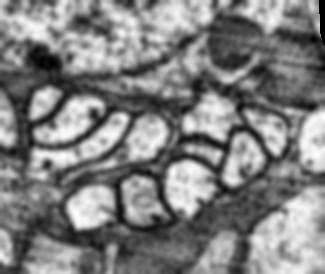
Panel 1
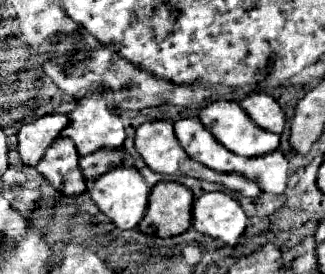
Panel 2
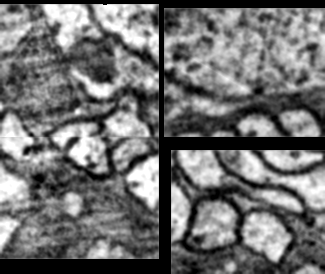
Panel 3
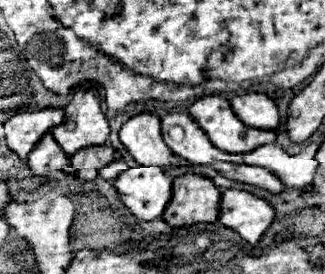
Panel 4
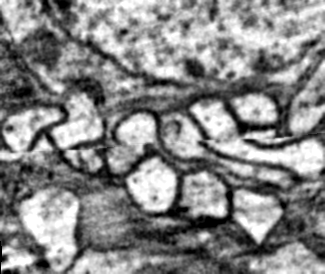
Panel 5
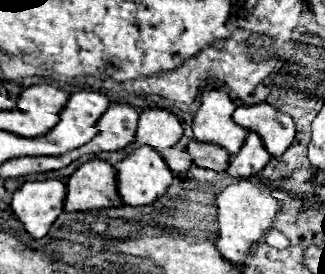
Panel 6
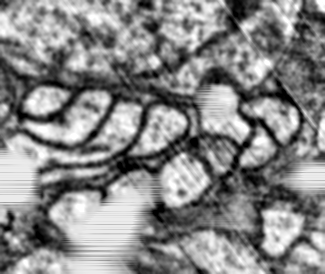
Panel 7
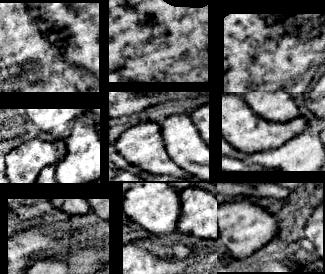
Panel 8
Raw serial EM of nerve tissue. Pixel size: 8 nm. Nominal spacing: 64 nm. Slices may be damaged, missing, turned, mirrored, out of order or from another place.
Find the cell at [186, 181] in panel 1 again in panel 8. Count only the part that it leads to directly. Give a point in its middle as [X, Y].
[152, 204]

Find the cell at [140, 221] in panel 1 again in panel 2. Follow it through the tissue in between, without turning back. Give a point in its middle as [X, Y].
[170, 212]

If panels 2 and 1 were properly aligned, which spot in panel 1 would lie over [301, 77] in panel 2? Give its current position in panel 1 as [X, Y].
[3, 66]

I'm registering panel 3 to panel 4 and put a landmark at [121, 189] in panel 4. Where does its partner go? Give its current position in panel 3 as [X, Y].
[135, 180]

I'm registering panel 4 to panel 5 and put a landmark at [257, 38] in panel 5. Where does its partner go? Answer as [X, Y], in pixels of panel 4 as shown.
[261, 36]

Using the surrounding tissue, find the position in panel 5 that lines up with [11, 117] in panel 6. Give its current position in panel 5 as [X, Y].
[254, 132]

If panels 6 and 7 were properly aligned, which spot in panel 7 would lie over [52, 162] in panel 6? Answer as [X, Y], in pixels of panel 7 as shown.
[94, 172]

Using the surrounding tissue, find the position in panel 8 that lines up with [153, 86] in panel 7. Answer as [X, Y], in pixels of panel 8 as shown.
[149, 109]

